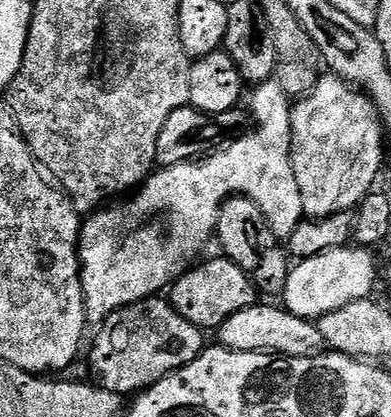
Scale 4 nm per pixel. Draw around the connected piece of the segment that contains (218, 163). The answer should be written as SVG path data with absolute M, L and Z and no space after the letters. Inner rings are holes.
M274 80L259 83L255 90L252 114L256 117L257 130L253 134L244 134L234 139L225 150L217 154L209 153L199 160L157 169L144 179L139 189L127 199L129 202L125 206L116 206L113 210L101 209L83 223L80 231L80 279L84 293L84 313L89 327L103 327L104 321L122 308L147 303L159 295L156 294L159 290L167 291L201 257L199 254L207 248L208 241L211 238L213 241L220 220L220 209L233 196L243 196L258 204L258 208L262 208L268 217L270 228L282 240L287 240L294 228L305 221L302 192L298 192L298 180L294 180L292 167L290 99Z

